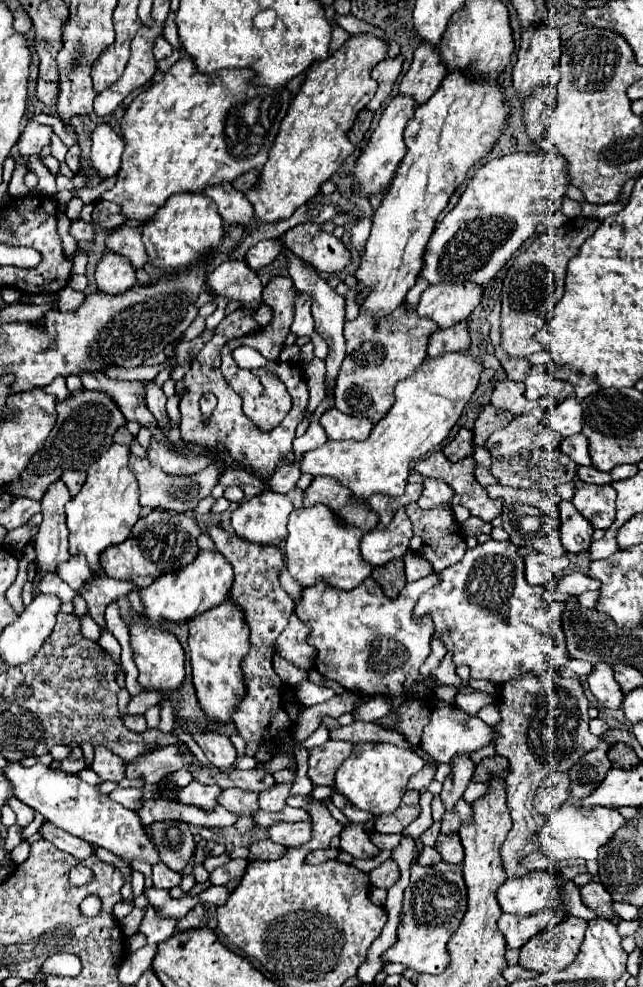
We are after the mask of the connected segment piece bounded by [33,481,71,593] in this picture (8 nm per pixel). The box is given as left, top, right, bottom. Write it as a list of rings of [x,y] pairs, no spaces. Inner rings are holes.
[[[57,481],[49,487],[45,497],[41,499],[43,521],[39,525],[39,533],[35,537],[35,553],[37,553],[37,573],[33,577],[33,591],[37,593],[37,585],[47,573],[57,573],[59,563],[69,559],[67,553],[67,525],[65,525],[65,503],[71,499],[67,487]]]

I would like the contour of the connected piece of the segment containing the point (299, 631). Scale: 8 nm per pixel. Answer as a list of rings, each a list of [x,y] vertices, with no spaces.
[[[291,615],[289,625],[275,641],[275,649],[279,651],[279,655],[303,671],[311,671],[315,665],[315,647],[307,643],[307,635],[309,627],[299,621],[297,615]]]

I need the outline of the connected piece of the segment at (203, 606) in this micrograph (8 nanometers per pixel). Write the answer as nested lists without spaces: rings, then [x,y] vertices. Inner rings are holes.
[[[201,551],[195,563],[187,565],[177,573],[165,573],[157,577],[149,587],[139,591],[143,601],[143,615],[153,623],[187,623],[197,615],[221,605],[229,599],[233,585],[233,567],[227,559],[213,551]]]

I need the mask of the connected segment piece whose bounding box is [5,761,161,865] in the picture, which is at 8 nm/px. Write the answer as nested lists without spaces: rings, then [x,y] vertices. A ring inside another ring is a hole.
[[[11,761],[11,765],[5,769],[5,775],[13,783],[15,797],[33,807],[55,827],[87,843],[93,843],[95,847],[103,847],[127,861],[139,859],[151,865],[161,861],[159,851],[147,835],[141,819],[133,811],[125,809],[121,803],[115,803],[107,795],[101,795],[93,785],[83,783],[77,775],[69,775],[53,767],[45,767],[41,763],[33,767],[23,767],[17,761]]]

